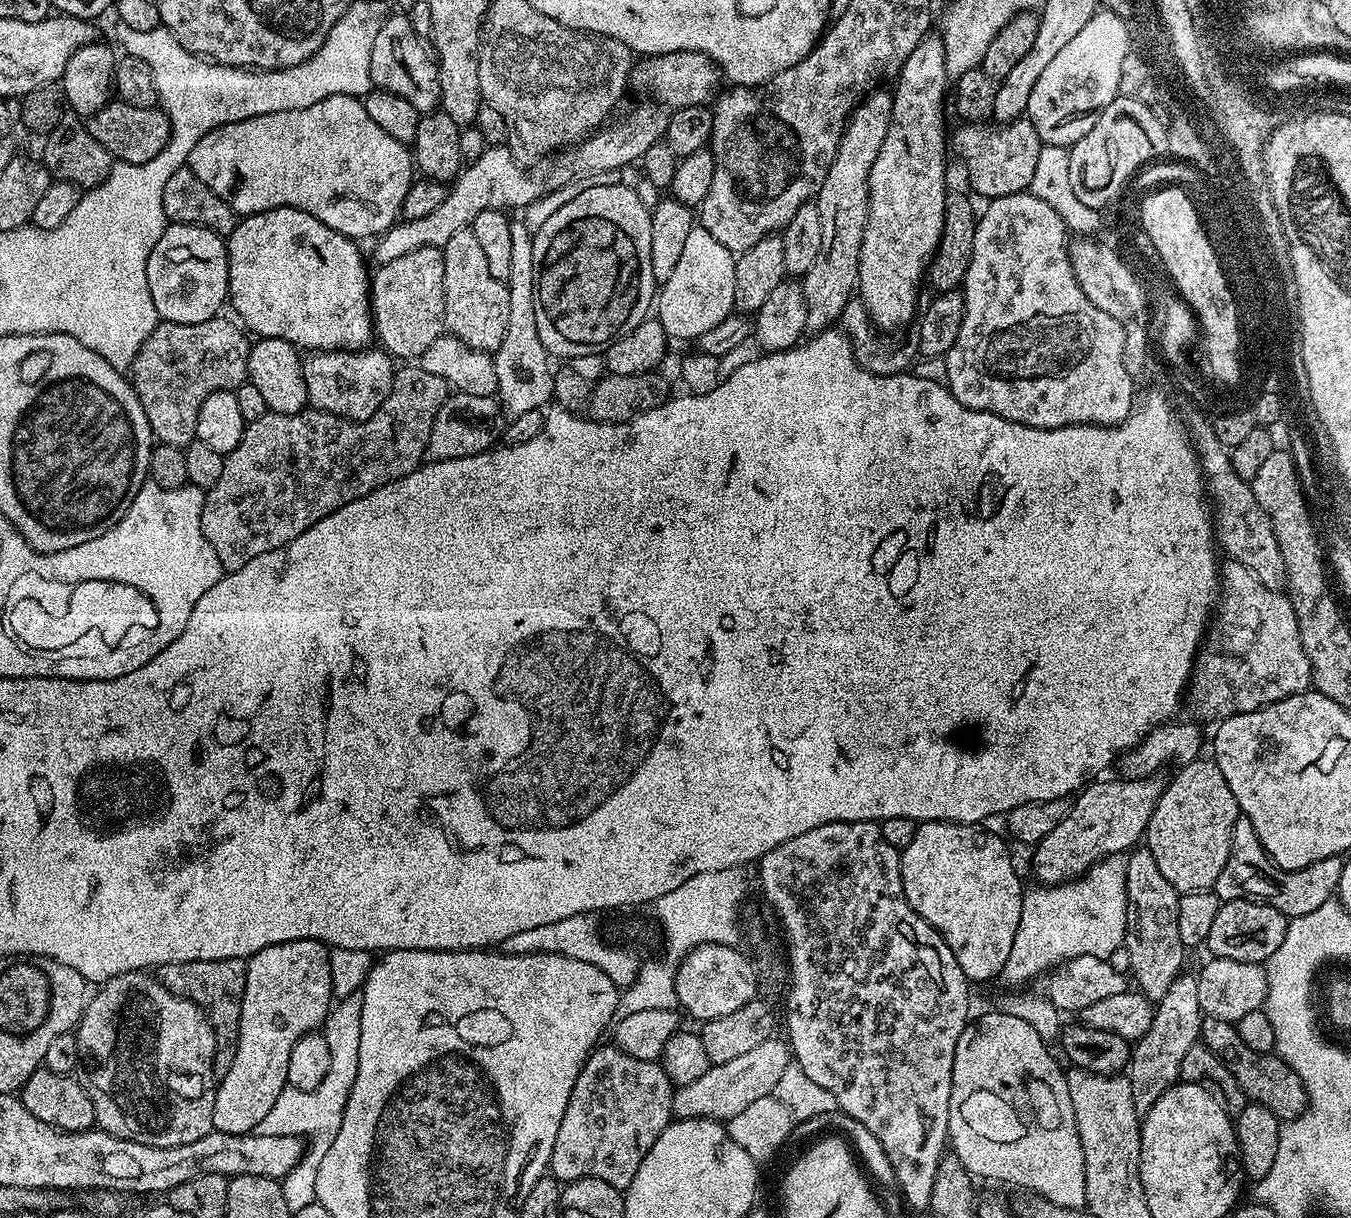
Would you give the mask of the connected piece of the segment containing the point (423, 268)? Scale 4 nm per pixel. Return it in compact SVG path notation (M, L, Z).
M419 248L418 250L410 250L410 254L402 254L402 258L394 258L394 262L386 262L379 265L375 269L374 275L370 280L370 303L372 305L372 319L374 321L374 332L381 340L383 347L387 349L393 357L399 358L401 361L412 362L415 361L426 350L426 346L430 346L430 342L434 342L440 336L445 335L446 329L444 326L444 254L438 248Z

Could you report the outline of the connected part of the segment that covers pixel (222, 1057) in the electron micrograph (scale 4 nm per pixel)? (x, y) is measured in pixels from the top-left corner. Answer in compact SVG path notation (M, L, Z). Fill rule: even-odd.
M199 960L162 964L158 968L160 983L166 985L175 996L181 996L198 1005L216 1029L216 1061L212 1064L212 1073L218 1078L224 1076L226 1070L230 1070L230 1062L234 1062L234 1054L238 1050L247 973L248 966L243 960Z

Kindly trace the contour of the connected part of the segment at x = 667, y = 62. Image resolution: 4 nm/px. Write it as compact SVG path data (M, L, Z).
M667 52L664 55L650 56L637 59L629 72L629 89L635 91L641 101L650 101L655 104L666 103L670 109L702 108L716 103L716 97L721 91L722 73L716 63L701 52Z

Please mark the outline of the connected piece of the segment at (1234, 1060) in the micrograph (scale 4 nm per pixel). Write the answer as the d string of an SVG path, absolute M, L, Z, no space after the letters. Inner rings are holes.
M1205 1016L1200 1027L1200 1040L1220 1059L1226 1070L1234 1074L1234 1082L1242 1086L1245 1097L1251 1103L1266 1106L1266 1110L1270 1110L1270 1114L1274 1114L1281 1122L1296 1120L1304 1112L1306 1097L1298 1074L1294 1074L1293 1068L1272 1052L1250 1050L1250 1046L1242 1042L1233 1021Z

